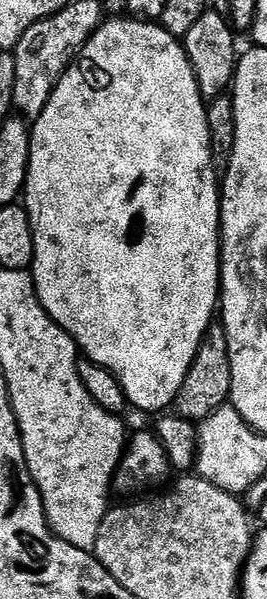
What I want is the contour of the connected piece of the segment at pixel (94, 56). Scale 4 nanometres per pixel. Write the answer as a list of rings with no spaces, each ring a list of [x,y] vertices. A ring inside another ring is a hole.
[[[125,16],[122,17],[116,18],[115,21],[110,21],[110,19],[103,20],[102,26],[90,36],[88,43],[83,47],[81,53],[78,54],[74,64],[67,69],[65,75],[60,79],[60,83],[52,91],[52,99],[48,99],[48,107],[44,107],[42,114],[33,122],[32,132],[30,134],[30,165],[27,167],[24,188],[24,199],[26,197],[26,201],[24,200],[24,208],[26,214],[30,217],[32,235],[34,236],[34,263],[32,266],[34,286],[38,292],[38,298],[44,307],[44,311],[48,311],[50,318],[78,344],[81,356],[85,358],[85,360],[106,369],[119,381],[119,385],[123,389],[127,402],[129,402],[131,406],[135,405],[136,408],[143,409],[146,413],[158,415],[163,411],[169,410],[171,406],[175,404],[177,393],[181,389],[181,384],[184,383],[185,376],[188,375],[189,368],[192,367],[193,360],[196,359],[197,349],[200,347],[205,333],[215,320],[216,310],[220,305],[220,226],[222,223],[220,180],[214,174],[212,155],[210,154],[209,123],[206,118],[208,105],[200,95],[200,87],[196,83],[196,75],[192,71],[192,63],[186,54],[185,44],[183,44],[179,38],[170,34],[161,23],[127,19]]]

